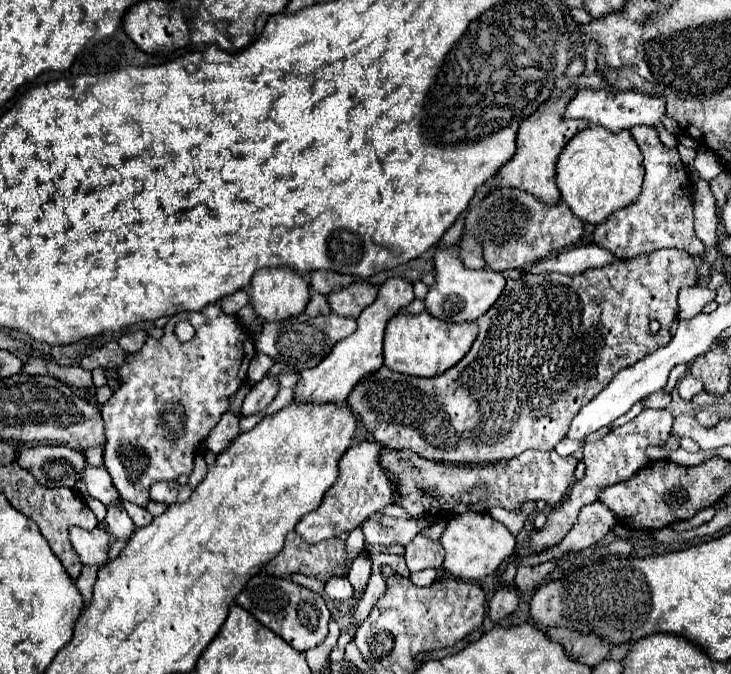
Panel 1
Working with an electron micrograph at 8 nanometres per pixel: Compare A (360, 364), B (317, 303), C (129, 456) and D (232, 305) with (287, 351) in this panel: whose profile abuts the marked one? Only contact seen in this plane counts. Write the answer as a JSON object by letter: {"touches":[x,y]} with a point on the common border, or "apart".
{"A":{"touches":[332,348]},"B":{"touches":[317,315]},"C":{"touches":[254,344]},"D":"apart"}

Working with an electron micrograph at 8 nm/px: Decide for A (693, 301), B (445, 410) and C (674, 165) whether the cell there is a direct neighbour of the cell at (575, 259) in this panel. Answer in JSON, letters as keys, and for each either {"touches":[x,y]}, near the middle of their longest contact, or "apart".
{"A":"apart","B":{"touches":[573,273]},"C":{"touches":[607,249]}}

